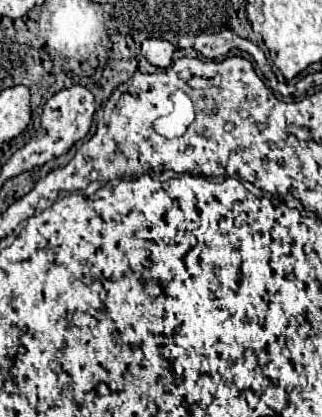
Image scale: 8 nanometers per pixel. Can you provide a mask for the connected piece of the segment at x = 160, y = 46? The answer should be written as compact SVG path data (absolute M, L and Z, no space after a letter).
M147 39L147 41L143 41L141 51L151 65L165 69L171 65L171 57L173 57L175 47L165 39Z

